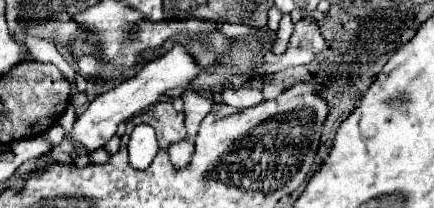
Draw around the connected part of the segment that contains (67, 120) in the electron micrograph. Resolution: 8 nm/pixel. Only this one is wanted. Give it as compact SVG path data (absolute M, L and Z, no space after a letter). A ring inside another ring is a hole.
M69 105L69 107L67 107L67 111L59 117L59 121L57 121L57 123L65 127L65 135L69 135L71 132L71 127L73 127L75 117L77 117L77 115L75 115L75 107L73 107L73 105Z

